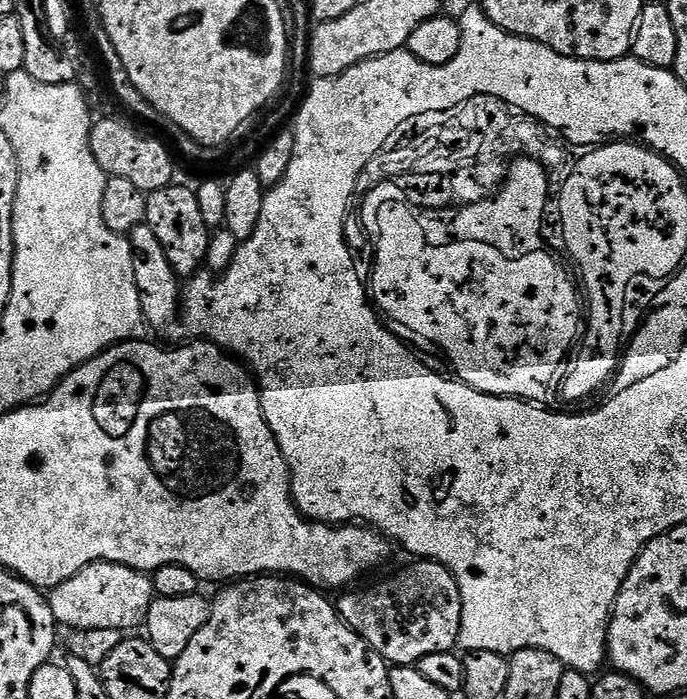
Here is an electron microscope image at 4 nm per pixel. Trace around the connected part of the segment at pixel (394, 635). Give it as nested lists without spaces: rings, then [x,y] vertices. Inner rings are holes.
[[[421,559],[385,580],[360,587],[339,593],[336,612],[389,665],[414,666],[426,654],[450,652],[459,645],[462,594],[455,576],[446,566]]]

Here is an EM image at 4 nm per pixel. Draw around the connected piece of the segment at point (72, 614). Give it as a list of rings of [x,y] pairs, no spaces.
[[[100,560],[97,564],[88,564],[74,578],[62,582],[47,593],[48,605],[54,614],[57,625],[68,627],[68,630],[85,632],[86,630],[118,630],[127,633],[127,628],[136,628],[145,623],[148,611],[154,599],[152,578],[147,572],[139,572],[121,564],[111,564]]]

